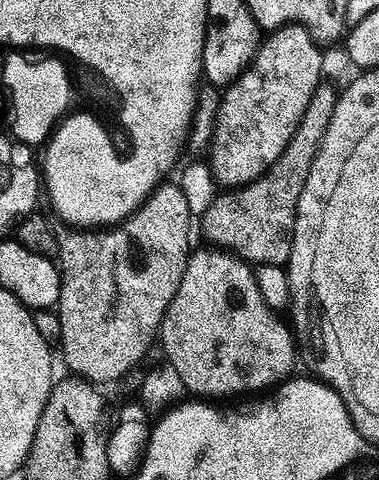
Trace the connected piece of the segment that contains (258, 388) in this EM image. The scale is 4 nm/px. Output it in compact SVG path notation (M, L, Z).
M203 246L203 249L192 251L187 257L187 265L185 266L185 274L181 274L181 286L177 286L177 294L173 298L173 302L169 302L169 310L163 319L163 326L159 330L158 339L163 340L163 352L165 360L173 365L177 370L178 377L184 383L186 391L193 394L195 398L215 398L211 396L239 396L242 392L263 392L266 388L274 389L276 386L284 383L292 375L291 372L295 368L295 360L297 364L297 345L292 329L289 327L288 321L283 320L280 313L276 309L270 308L265 300L261 298L261 293L257 288L255 281L255 273L252 265L248 261L240 260L239 257L231 255L230 252L216 250L211 246Z

